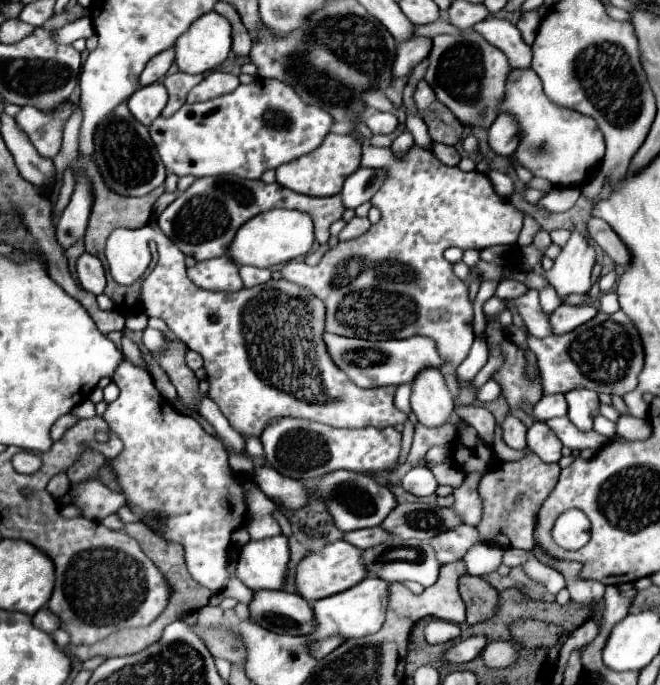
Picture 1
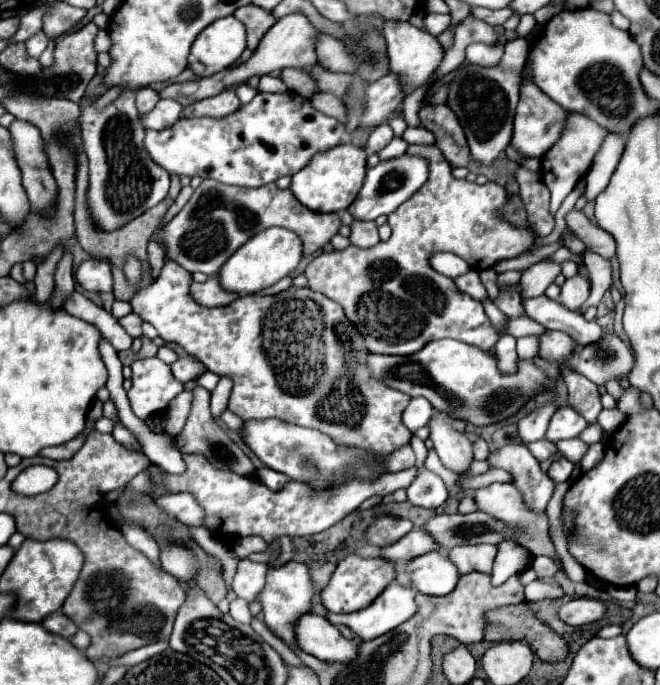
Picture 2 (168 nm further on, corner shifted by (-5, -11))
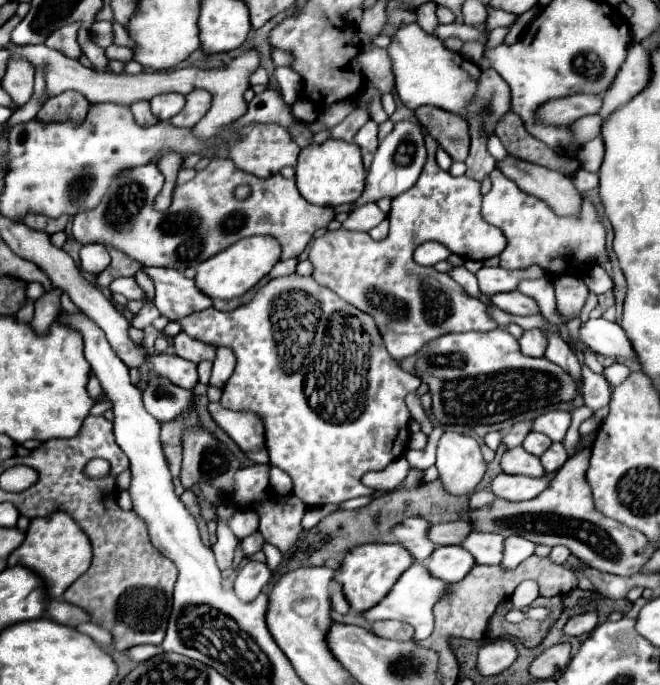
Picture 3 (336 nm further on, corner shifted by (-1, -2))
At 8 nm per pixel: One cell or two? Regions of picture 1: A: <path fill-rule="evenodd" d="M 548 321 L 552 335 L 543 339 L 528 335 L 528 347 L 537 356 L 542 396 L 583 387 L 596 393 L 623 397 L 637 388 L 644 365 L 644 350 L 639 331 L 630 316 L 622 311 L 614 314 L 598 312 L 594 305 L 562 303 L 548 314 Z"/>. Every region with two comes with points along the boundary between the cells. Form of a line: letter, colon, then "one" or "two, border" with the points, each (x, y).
A: two, border (598, 312), (570, 331), (552, 335)

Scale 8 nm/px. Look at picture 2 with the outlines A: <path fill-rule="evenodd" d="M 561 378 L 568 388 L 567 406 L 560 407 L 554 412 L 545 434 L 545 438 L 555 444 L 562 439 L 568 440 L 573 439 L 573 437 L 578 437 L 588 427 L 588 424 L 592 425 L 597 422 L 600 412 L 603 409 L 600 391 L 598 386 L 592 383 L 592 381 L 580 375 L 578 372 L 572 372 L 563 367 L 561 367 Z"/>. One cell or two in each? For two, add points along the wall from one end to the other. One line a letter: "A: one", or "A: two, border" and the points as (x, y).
A: two, border (567, 406), (571, 406), (589, 423)

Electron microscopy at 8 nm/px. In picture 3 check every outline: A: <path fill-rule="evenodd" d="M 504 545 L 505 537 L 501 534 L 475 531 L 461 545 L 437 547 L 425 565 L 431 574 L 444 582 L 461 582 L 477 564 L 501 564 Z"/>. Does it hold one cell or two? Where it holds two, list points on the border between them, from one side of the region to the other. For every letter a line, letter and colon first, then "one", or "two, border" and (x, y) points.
A: two, border (461, 544), (469, 551), (476, 564)

